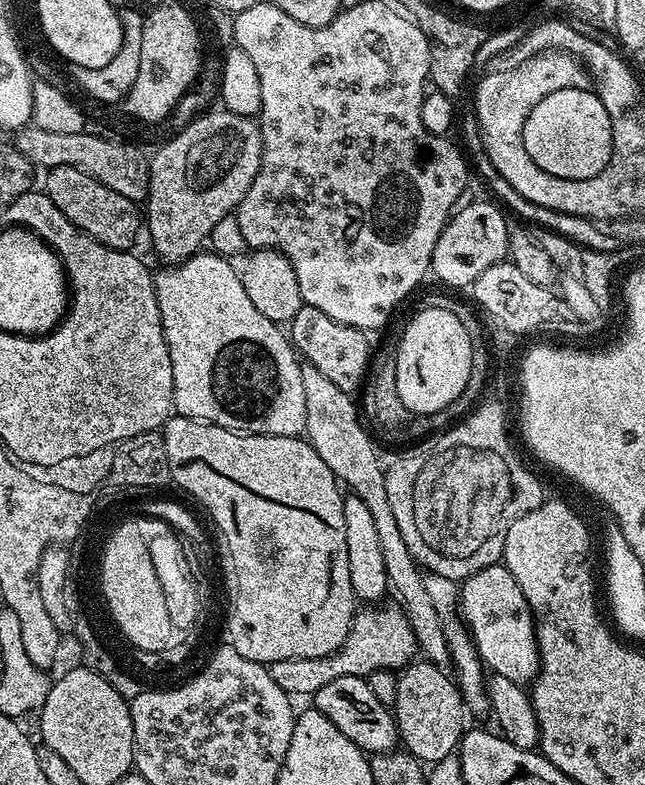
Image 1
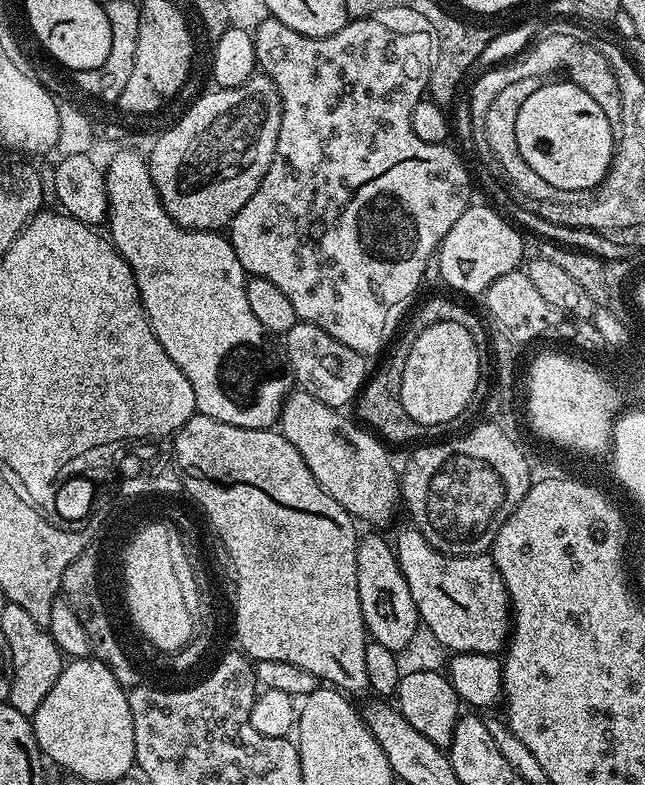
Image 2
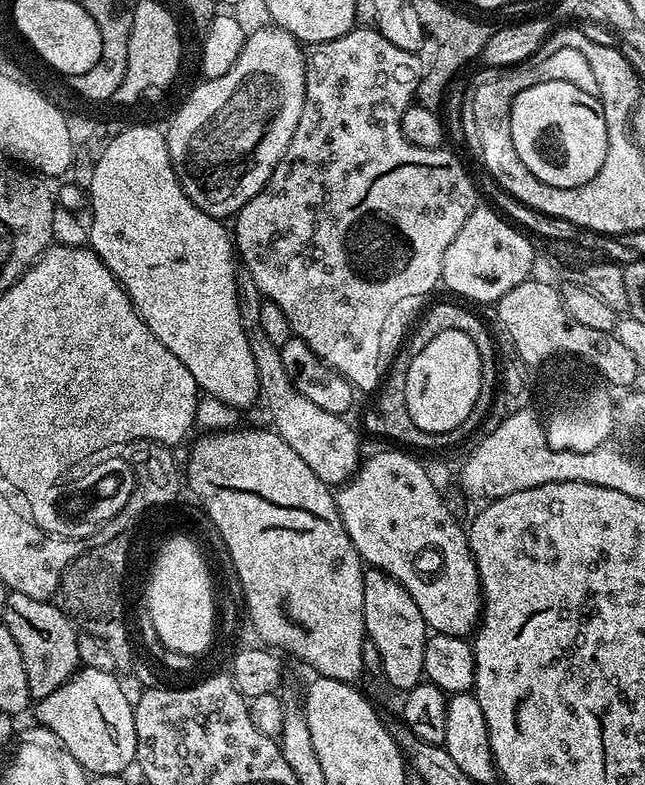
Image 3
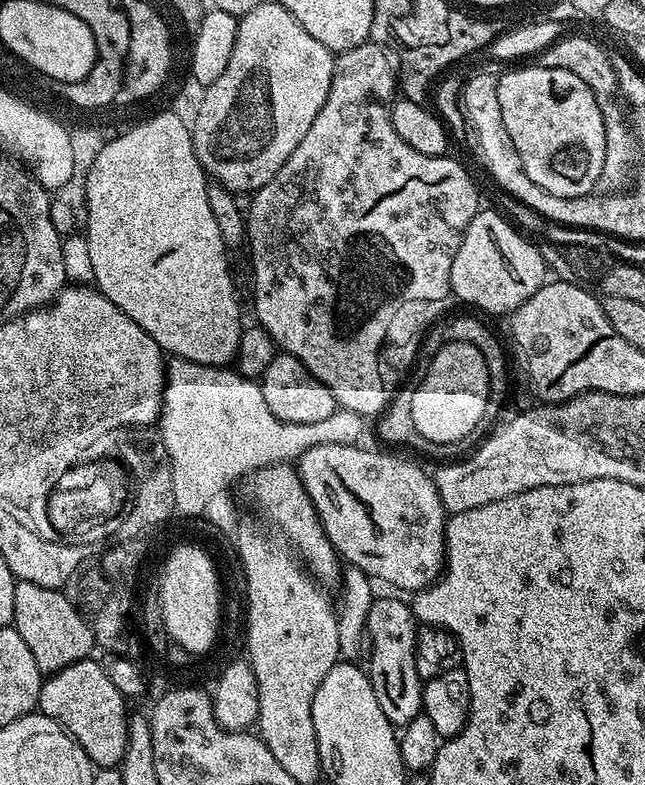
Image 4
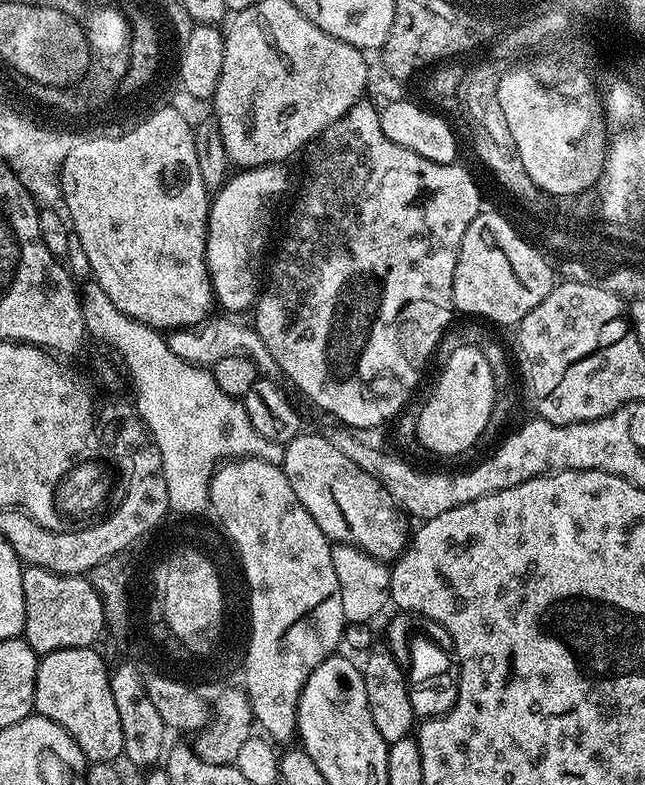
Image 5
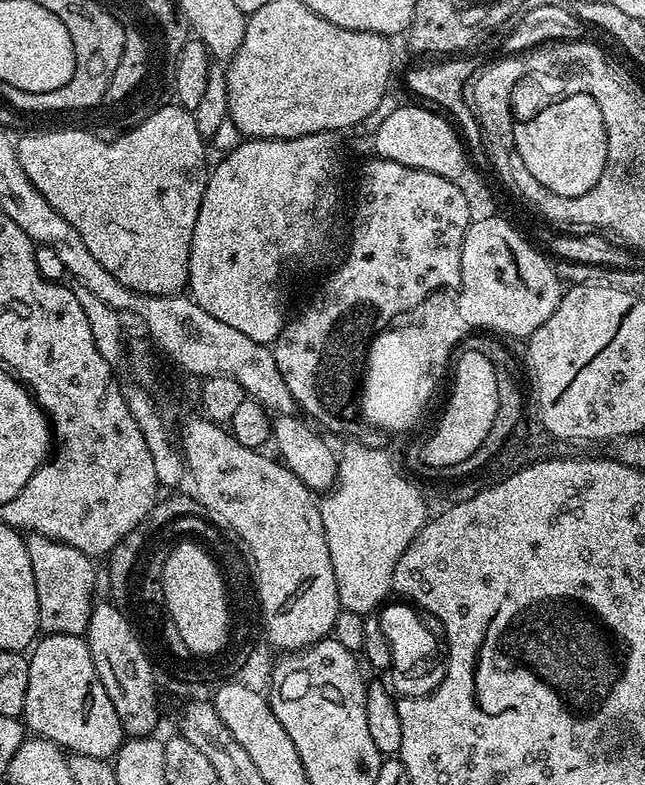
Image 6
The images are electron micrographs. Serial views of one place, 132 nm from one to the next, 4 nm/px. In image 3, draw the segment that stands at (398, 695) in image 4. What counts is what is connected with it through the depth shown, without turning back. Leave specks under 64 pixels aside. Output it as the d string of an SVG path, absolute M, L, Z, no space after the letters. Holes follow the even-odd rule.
M371 566L364 569L364 585L362 586L362 614L364 615L364 631L367 639L378 646L378 654L382 654L382 676L396 688L407 690L424 680L422 654L424 642L430 635L430 629L424 623L422 610L418 610L418 602L410 598L410 594L392 576L386 575L380 568Z

